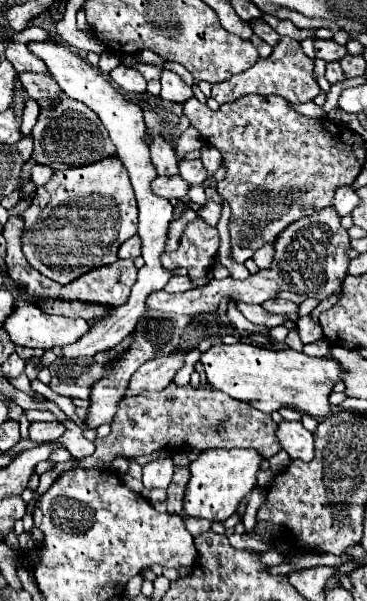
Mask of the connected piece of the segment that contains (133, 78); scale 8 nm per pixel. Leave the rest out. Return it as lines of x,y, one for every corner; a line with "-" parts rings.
118,65
116,69
110,71
110,79
128,93
136,93
136,95
146,93
146,79
132,67

